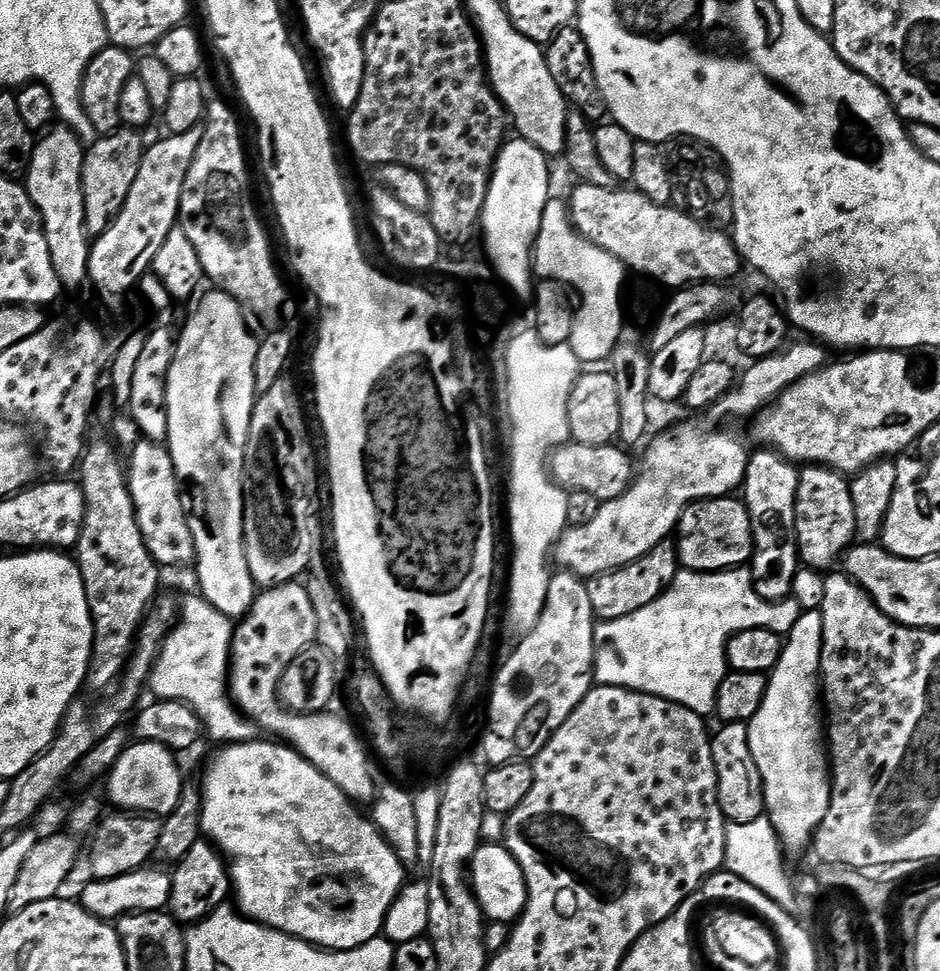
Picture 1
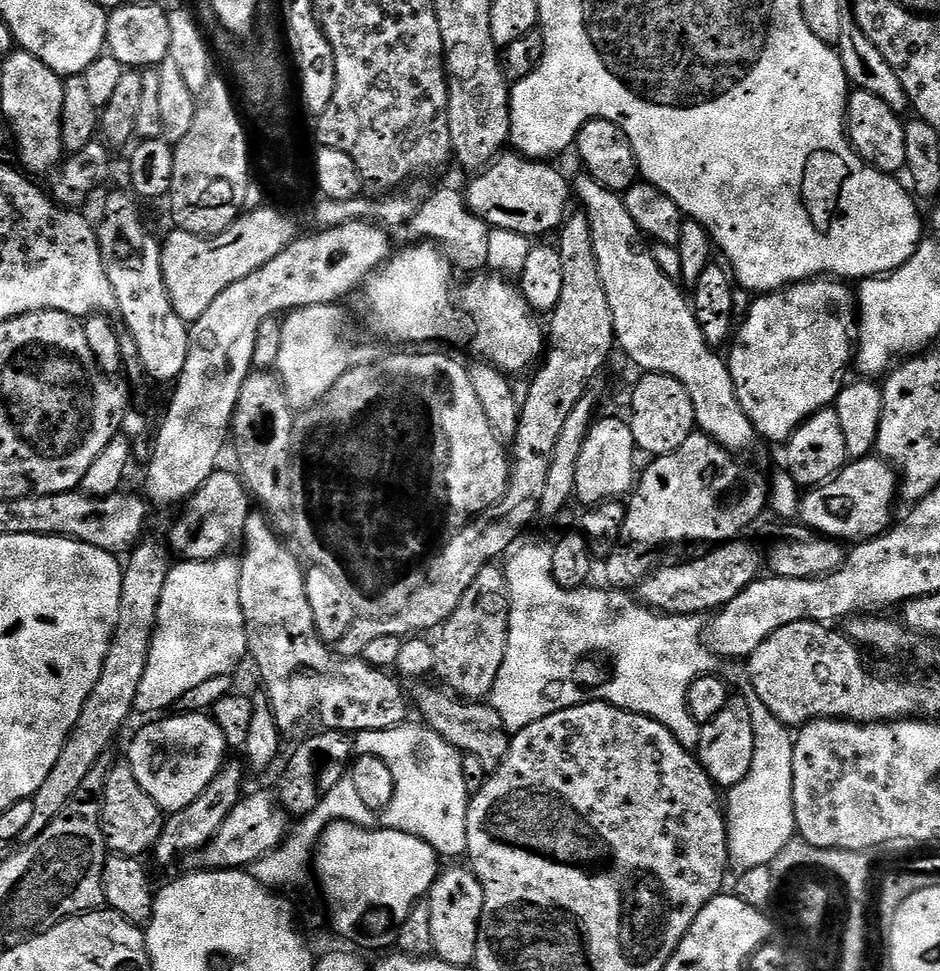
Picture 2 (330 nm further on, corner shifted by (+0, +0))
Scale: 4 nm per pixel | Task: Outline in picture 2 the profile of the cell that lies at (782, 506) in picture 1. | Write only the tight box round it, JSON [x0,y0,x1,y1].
[726,278,858,445]

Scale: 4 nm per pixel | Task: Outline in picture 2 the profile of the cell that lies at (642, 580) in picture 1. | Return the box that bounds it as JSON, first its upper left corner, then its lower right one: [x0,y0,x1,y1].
[603,430,769,589]

